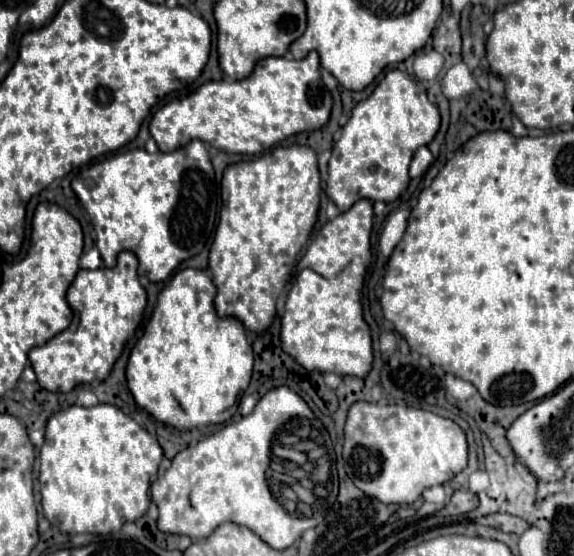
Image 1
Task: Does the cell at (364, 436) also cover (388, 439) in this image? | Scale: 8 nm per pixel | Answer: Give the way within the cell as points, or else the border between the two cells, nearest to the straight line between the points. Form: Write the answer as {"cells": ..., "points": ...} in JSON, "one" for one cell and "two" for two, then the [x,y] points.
{"cells":"one","points":[[376,441]]}

